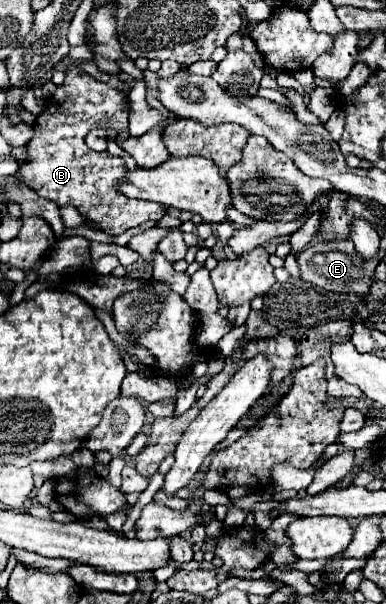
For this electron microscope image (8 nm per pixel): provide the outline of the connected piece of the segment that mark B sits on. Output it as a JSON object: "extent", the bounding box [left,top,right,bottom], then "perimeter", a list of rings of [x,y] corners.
{"extent":[17,68,167,236],"perimeter":[[[71,68],[65,76],[65,84],[57,86],[55,100],[47,104],[47,110],[33,124],[33,138],[27,144],[27,158],[17,170],[17,176],[39,196],[53,200],[55,204],[71,204],[85,220],[91,220],[99,230],[119,236],[121,232],[141,226],[143,222],[159,222],[167,208],[146,200],[131,200],[117,192],[117,184],[125,180],[127,166],[121,157],[107,152],[93,152],[85,144],[85,136],[93,128],[127,128],[125,110],[121,110],[121,94],[109,84],[93,80],[83,70]]]}

